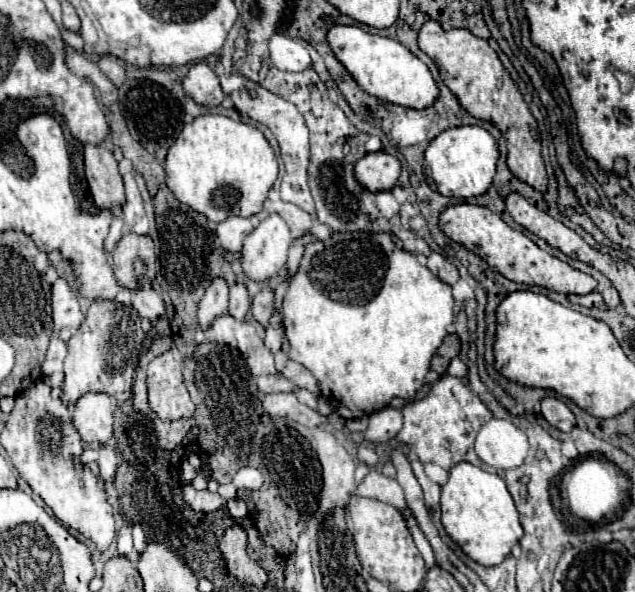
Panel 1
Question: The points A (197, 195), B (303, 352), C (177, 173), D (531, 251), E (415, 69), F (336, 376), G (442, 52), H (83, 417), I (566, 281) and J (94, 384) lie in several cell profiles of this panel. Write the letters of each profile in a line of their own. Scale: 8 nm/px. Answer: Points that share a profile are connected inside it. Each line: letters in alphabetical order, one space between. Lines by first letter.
A C
B F
D I
E
G
H
J

